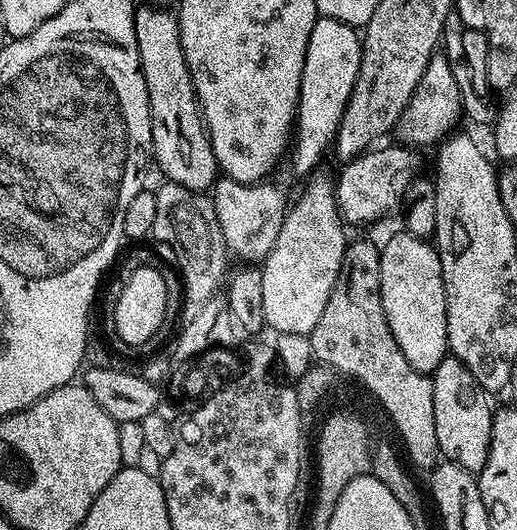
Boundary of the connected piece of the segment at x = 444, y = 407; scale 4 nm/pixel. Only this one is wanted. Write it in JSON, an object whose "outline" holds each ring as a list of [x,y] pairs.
{"outline":[[[445,356],[438,364],[438,368],[432,371],[430,377],[434,388],[434,429],[438,435],[438,448],[441,455],[464,470],[479,472],[490,456],[494,405],[492,406],[491,400],[488,399],[491,398],[489,391],[484,390],[482,384],[478,384],[478,380],[474,380],[474,376],[470,376],[470,370],[466,368],[466,364],[462,364],[462,360],[451,356]]]}

